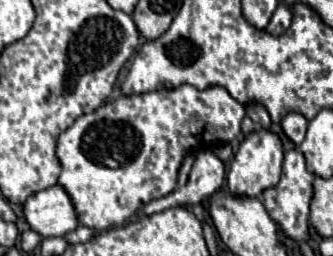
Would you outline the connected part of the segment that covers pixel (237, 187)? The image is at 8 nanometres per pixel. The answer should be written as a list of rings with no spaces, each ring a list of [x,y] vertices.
[[[264,128],[252,130],[238,146],[238,152],[234,154],[234,160],[230,164],[228,172],[228,188],[232,194],[246,194],[246,196],[260,196],[262,190],[272,188],[280,180],[280,170],[282,170],[282,142],[280,138]]]

